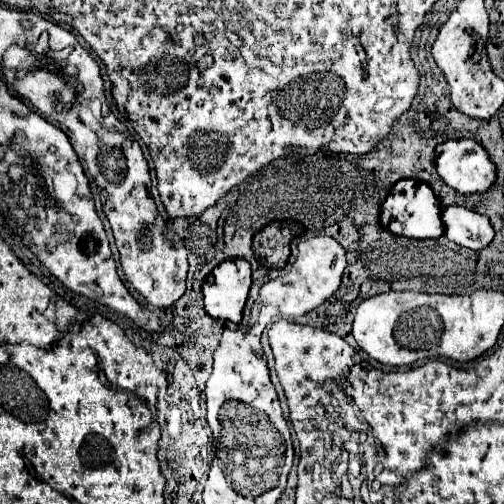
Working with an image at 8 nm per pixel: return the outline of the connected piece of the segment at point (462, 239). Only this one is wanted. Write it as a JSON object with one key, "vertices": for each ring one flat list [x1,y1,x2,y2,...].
{"vertices":[[460,206,444,208,442,224,444,224,444,236,448,240,470,250,482,250,494,238,490,220,468,208,460,208]]}

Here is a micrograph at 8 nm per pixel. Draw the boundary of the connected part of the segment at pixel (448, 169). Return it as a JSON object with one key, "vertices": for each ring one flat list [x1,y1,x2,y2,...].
{"vertices":[[448,140,436,146,436,172,460,194,484,192,494,182,494,166,478,142]]}

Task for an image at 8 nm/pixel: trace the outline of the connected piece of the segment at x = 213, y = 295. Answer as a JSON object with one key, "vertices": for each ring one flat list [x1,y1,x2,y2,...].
{"vertices":[[228,258,218,264,204,282,204,308,212,318,240,322,248,298,252,270,244,258]]}

